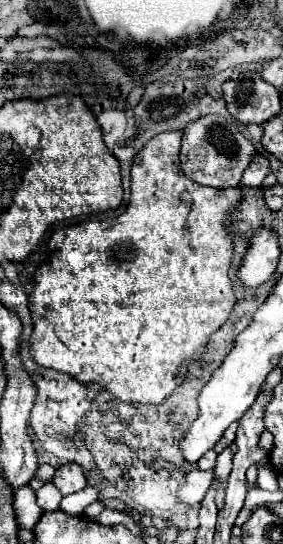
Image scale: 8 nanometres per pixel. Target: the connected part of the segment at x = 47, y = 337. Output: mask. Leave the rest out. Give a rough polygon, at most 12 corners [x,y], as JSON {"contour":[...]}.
{"contour":[[134,157],[54,229],[32,357],[164,403],[230,317],[239,187]]}

